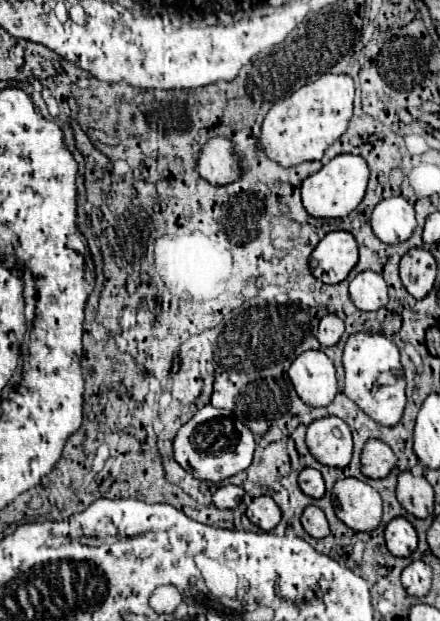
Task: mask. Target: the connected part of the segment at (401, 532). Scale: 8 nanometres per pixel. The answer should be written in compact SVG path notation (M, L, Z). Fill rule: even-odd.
M394 518L386 526L386 546L394 556L410 556L418 546L418 536L414 526L406 518Z

